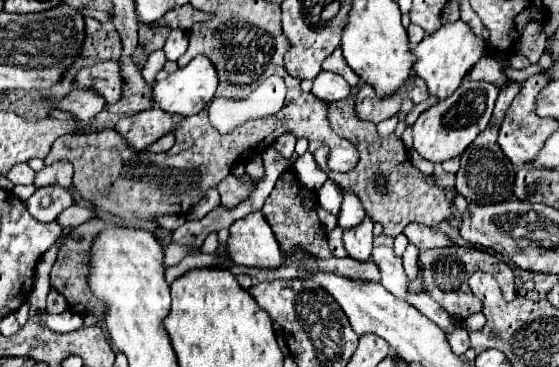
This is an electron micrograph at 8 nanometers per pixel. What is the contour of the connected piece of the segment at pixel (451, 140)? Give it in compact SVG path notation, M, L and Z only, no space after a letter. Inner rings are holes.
M465 79L451 97L439 101L437 105L429 107L419 115L419 119L413 125L413 147L433 163L443 163L451 157L459 157L463 149L467 149L467 145L471 145L473 139L489 125L497 95L499 87L495 83L471 83L469 79Z

